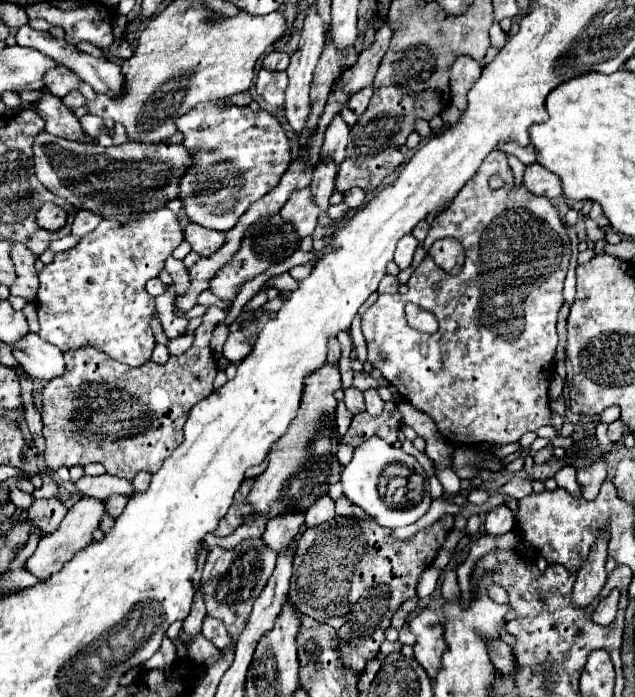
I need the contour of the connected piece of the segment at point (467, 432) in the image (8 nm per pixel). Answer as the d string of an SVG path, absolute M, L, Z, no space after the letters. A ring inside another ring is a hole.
M493 150L479 168L479 174L459 190L447 210L435 216L423 242L425 250L439 238L455 238L465 248L465 264L457 276L439 268L427 254L409 278L407 294L381 294L377 302L361 316L369 362L395 386L399 396L417 410L429 414L439 432L451 444L509 444L525 432L537 430L549 422L549 380L553 376L553 358L557 348L557 314L563 306L563 282L571 258L571 240L557 208L549 198L537 196L525 186L515 184L507 154ZM491 176L501 176L505 184L499 190L489 186ZM405 302L413 302L433 312L439 330L425 334L413 330L403 314Z

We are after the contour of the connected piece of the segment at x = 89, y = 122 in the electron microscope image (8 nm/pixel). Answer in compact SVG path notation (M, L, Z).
M87 114L87 116L79 118L79 122L81 122L81 128L85 130L85 134L91 136L91 138L95 138L99 146L111 146L113 144L111 136L105 130L105 122L101 118Z

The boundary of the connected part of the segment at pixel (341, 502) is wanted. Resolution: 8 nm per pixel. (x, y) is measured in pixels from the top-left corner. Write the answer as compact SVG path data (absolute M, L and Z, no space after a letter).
M339 498L335 502L337 508L337 516L345 516L345 518L359 518L359 520L367 520L367 514L363 510L359 510L355 504L347 502L347 498Z

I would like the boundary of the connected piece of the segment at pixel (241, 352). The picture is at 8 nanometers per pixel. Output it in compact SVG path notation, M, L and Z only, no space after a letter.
M241 330L229 332L227 342L225 342L225 346L223 346L223 356L225 356L229 362L241 362L241 360L245 358L247 350L251 350L251 344L247 342L245 332L241 332Z

